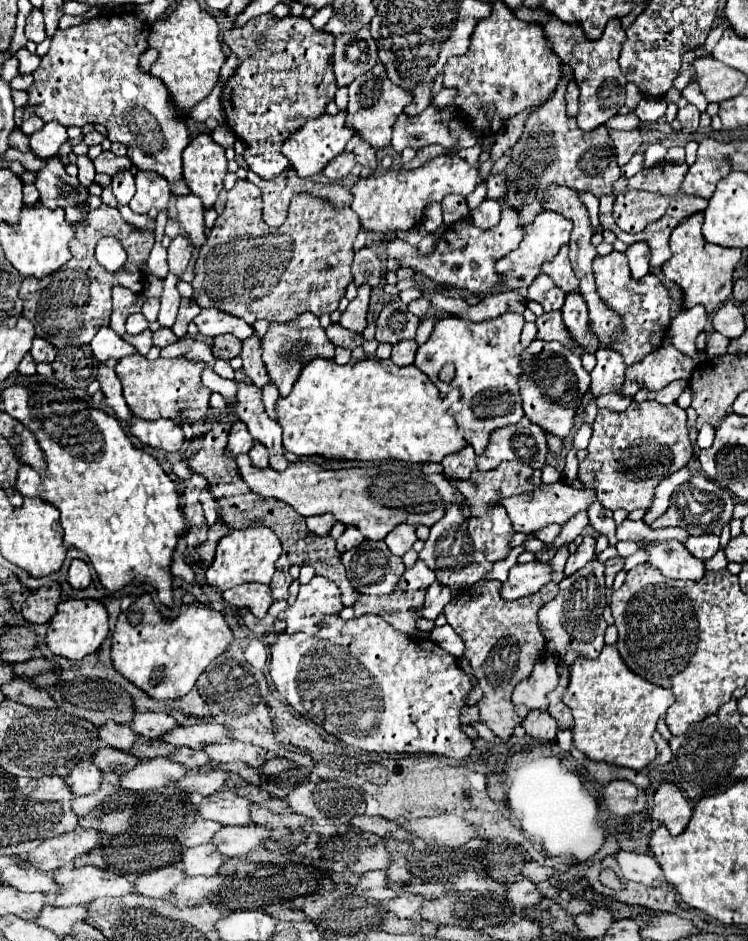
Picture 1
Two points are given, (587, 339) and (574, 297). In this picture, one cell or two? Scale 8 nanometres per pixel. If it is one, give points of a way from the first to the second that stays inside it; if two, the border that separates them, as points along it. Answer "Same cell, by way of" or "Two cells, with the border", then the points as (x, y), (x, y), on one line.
Same cell, by way of (566, 312)

